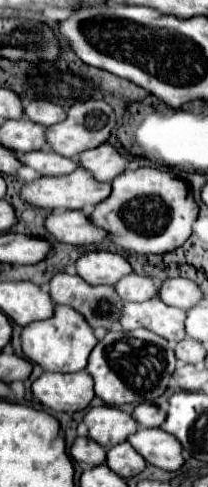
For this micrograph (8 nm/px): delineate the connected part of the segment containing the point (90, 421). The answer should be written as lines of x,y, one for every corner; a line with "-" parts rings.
108,405
88,409
84,423
88,425
90,439
106,449
112,449
116,443
124,443
128,435
138,431
138,423
132,415

